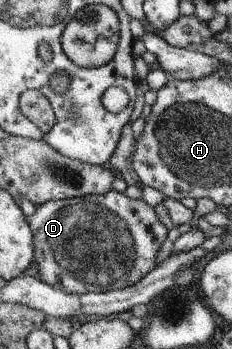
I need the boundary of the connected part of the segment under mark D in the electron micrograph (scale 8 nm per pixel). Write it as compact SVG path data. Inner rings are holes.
M114 189L102 195L51 200L36 206L35 209L27 218L27 223L32 233L33 262L37 265L38 281L54 289L61 289L68 295L104 293L134 285L156 267L157 252L167 235L167 230L158 221L150 205L142 200L130 199Z

